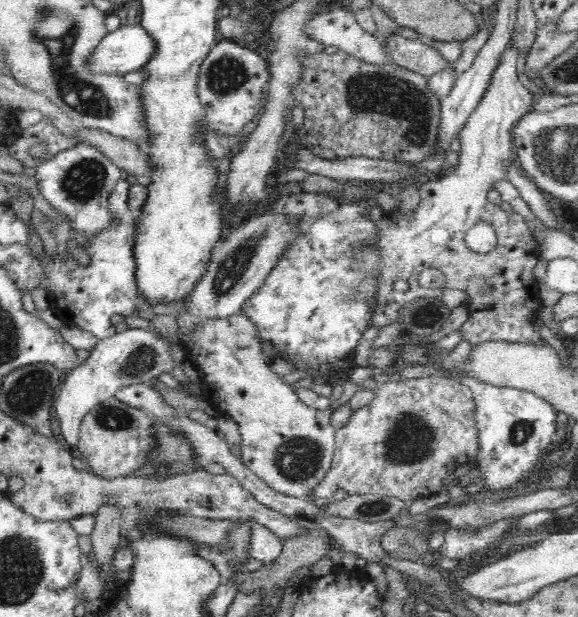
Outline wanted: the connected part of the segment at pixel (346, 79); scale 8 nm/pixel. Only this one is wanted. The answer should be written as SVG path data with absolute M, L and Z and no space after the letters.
M341 50L333 53L326 54L324 51L303 54L300 60L300 76L294 82L290 84L290 94L292 98L295 98L304 110L304 122L301 126L301 130L305 131L304 141L308 146L317 148L323 148L323 150L332 151L337 158L367 158L367 159L383 159L383 160L397 160L404 161L405 163L421 163L422 161L429 161L435 158L436 153L439 150L439 134L441 133L442 117L440 114L440 107L442 98L429 86L427 83L427 77L422 74L410 71L399 65L392 66L392 64L385 64L385 66L375 66L363 62L346 52Z

